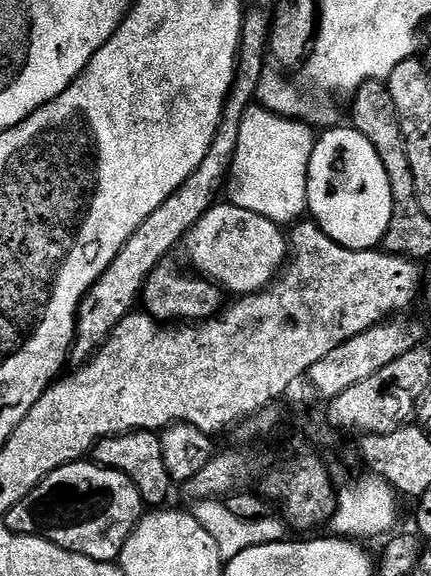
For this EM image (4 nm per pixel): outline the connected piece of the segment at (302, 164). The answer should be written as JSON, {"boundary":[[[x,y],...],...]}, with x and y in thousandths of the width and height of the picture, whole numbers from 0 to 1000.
{"boundary":[[[587,181],[571,191],[555,219],[555,240],[531,300],[536,316],[541,313],[538,356],[573,361],[650,392],[687,387],[710,370],[710,316],[717,311],[722,264],[735,241],[733,231],[726,233],[715,219],[705,210],[633,198],[601,181]]]}

